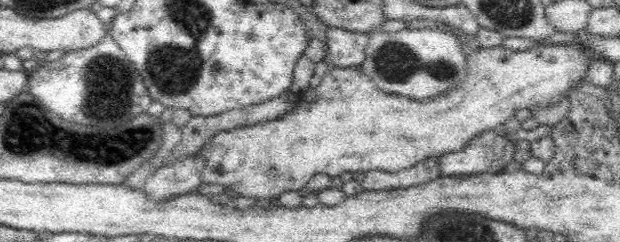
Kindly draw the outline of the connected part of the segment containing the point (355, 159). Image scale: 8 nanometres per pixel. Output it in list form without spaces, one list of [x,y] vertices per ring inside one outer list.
[[[540,43],[519,51],[503,46],[479,48],[467,56],[467,76],[463,85],[447,95],[423,102],[385,93],[359,65],[347,68],[330,66],[322,76],[321,84],[297,94],[295,104],[281,116],[216,132],[208,138],[193,154],[204,163],[199,173],[200,184],[221,184],[239,197],[267,200],[277,199],[289,190],[299,191],[315,174],[327,174],[333,178],[343,172],[397,172],[423,159],[437,158],[460,149],[472,136],[492,131],[515,116],[519,109],[556,103],[559,97],[568,98],[571,88],[575,88],[581,80],[587,80],[586,66],[592,56],[592,52],[571,43]]]

